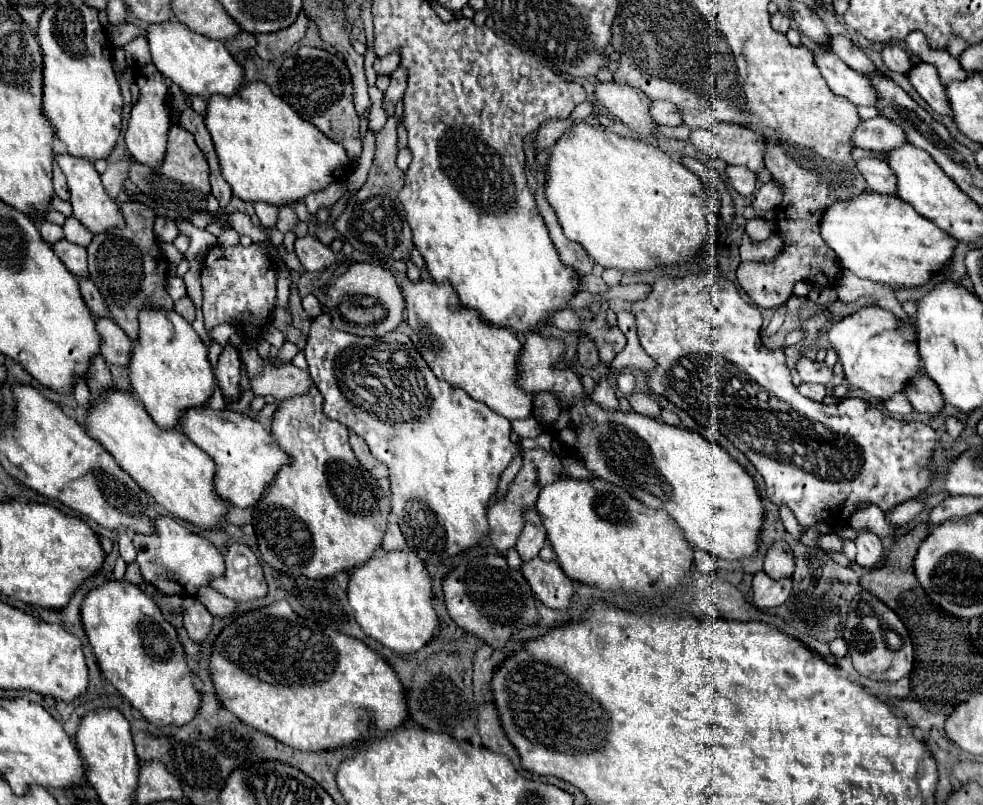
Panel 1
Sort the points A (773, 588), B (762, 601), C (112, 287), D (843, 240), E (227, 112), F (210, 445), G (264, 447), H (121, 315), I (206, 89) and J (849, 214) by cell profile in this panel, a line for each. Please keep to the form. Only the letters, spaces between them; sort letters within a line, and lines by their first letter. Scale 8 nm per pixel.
A B
C H
D J
E
F G
I

